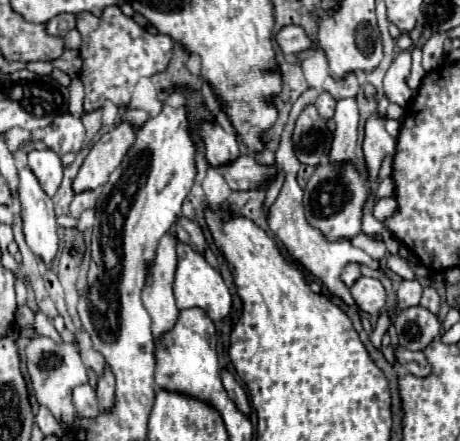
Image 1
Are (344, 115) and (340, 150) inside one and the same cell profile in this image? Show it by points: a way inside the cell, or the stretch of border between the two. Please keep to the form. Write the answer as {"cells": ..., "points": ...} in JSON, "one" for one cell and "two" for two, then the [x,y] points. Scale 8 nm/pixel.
{"cells":"one","points":[[341,133]]}

